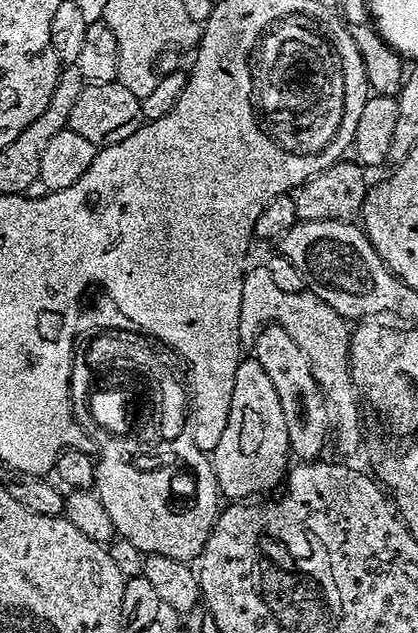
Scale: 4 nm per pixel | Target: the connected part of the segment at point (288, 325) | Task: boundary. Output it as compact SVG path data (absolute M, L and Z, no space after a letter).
M260 265L257 269L249 268L244 275L242 283L242 303L240 304L240 324L252 328L252 331L275 323L280 325L306 355L306 359L312 368L314 379L320 385L320 392L324 394L328 402L329 412L334 420L334 441L338 443L341 453L350 459L358 449L360 433L358 429L358 417L361 398L351 377L351 367L348 366L348 342L350 325L343 317L339 317L326 303L319 301L313 293L301 291L301 293L287 293L276 286L272 273L266 266Z

